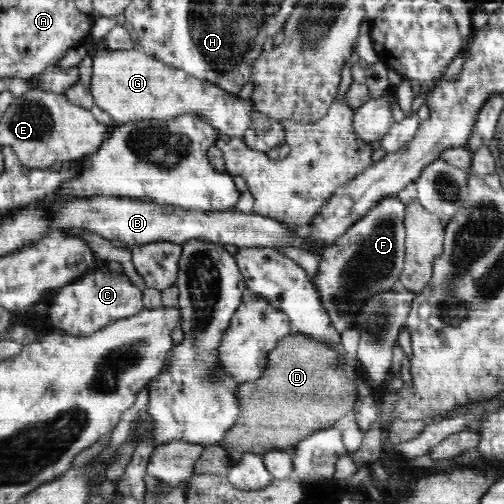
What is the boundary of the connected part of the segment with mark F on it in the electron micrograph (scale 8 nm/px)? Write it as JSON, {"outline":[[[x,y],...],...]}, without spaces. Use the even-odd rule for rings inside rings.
{"outline":[[[397,194],[384,196],[374,208],[368,210],[356,224],[336,240],[334,248],[324,250],[318,261],[318,272],[311,278],[338,333],[355,321],[367,298],[384,289],[395,289],[403,271],[405,259],[406,228],[404,226],[405,204]]]}

